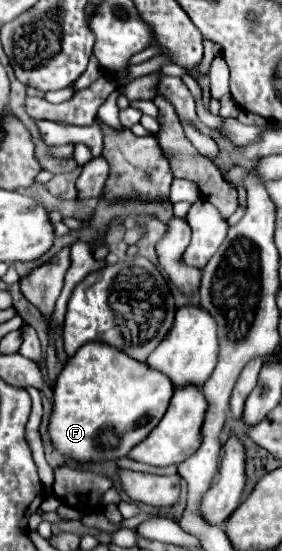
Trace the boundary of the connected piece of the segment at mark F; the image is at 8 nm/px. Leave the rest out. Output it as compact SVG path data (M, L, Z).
M84 344L68 358L54 386L50 442L64 458L80 464L120 460L160 422L172 394L174 386L162 372L106 344Z

